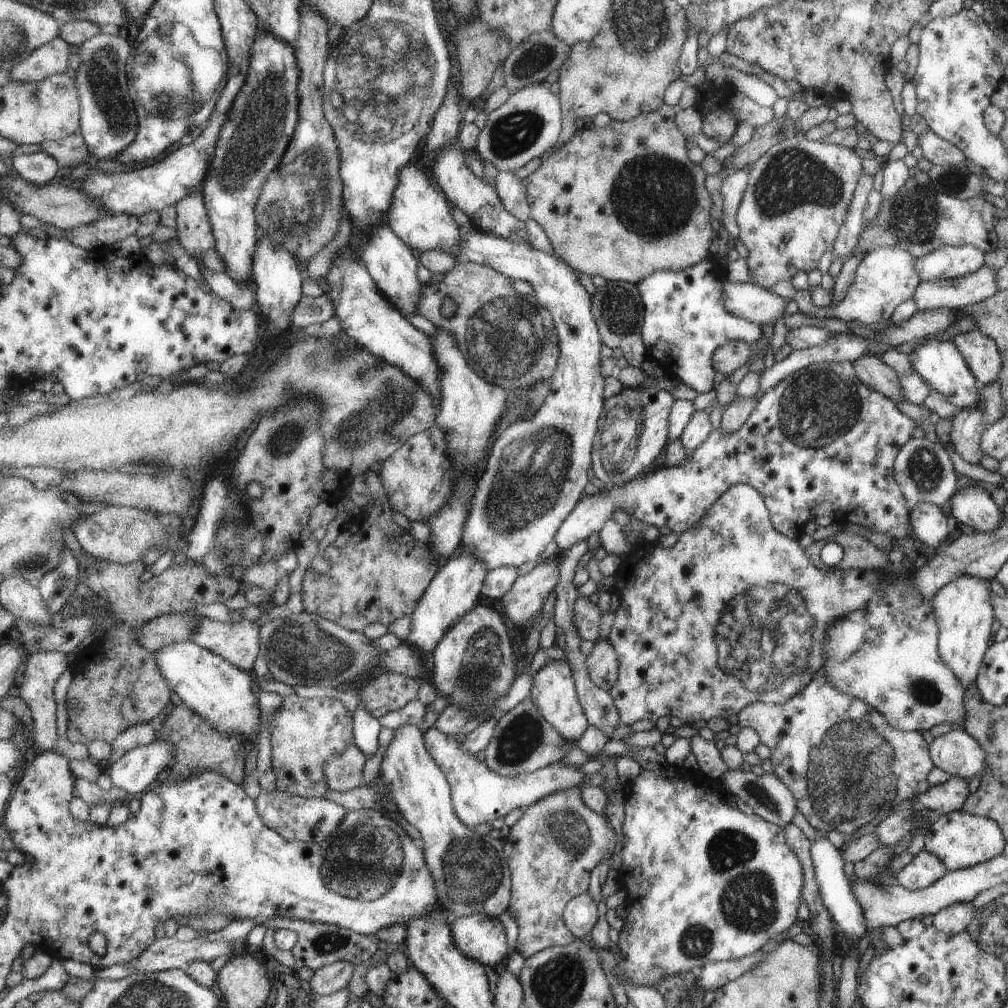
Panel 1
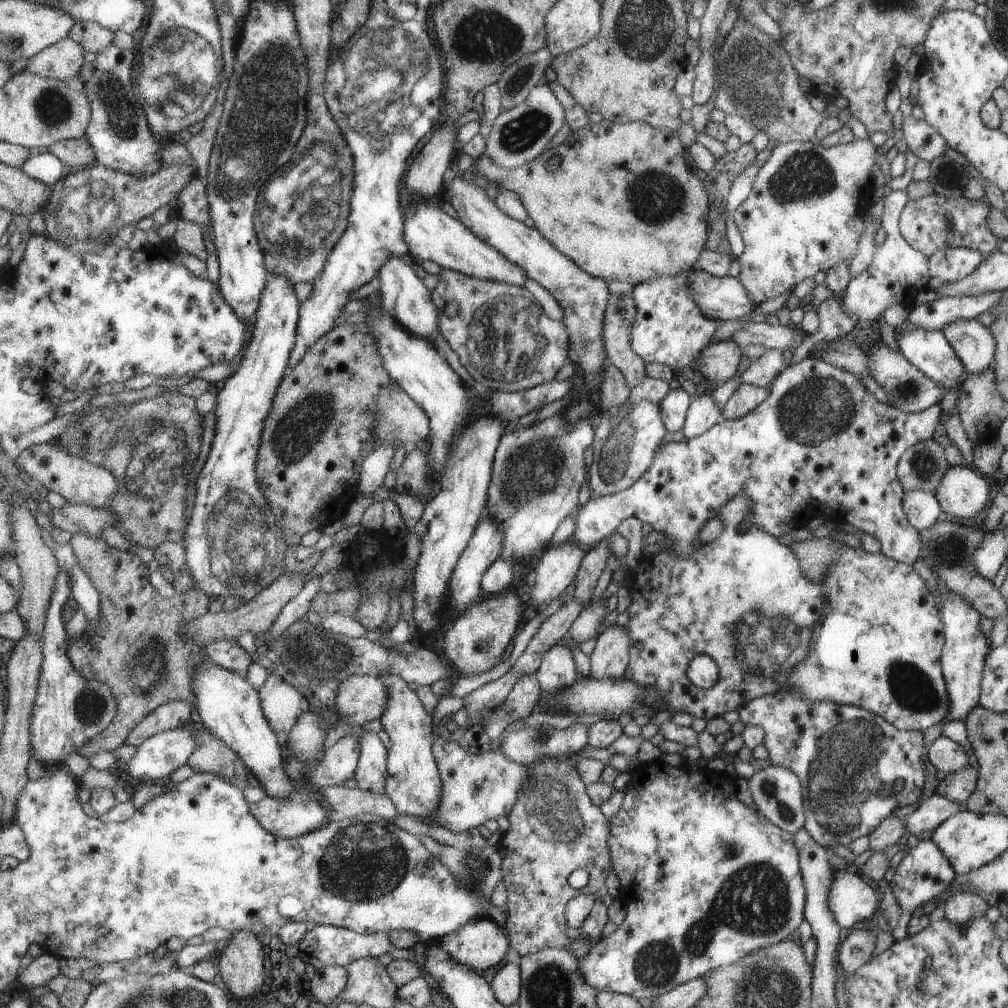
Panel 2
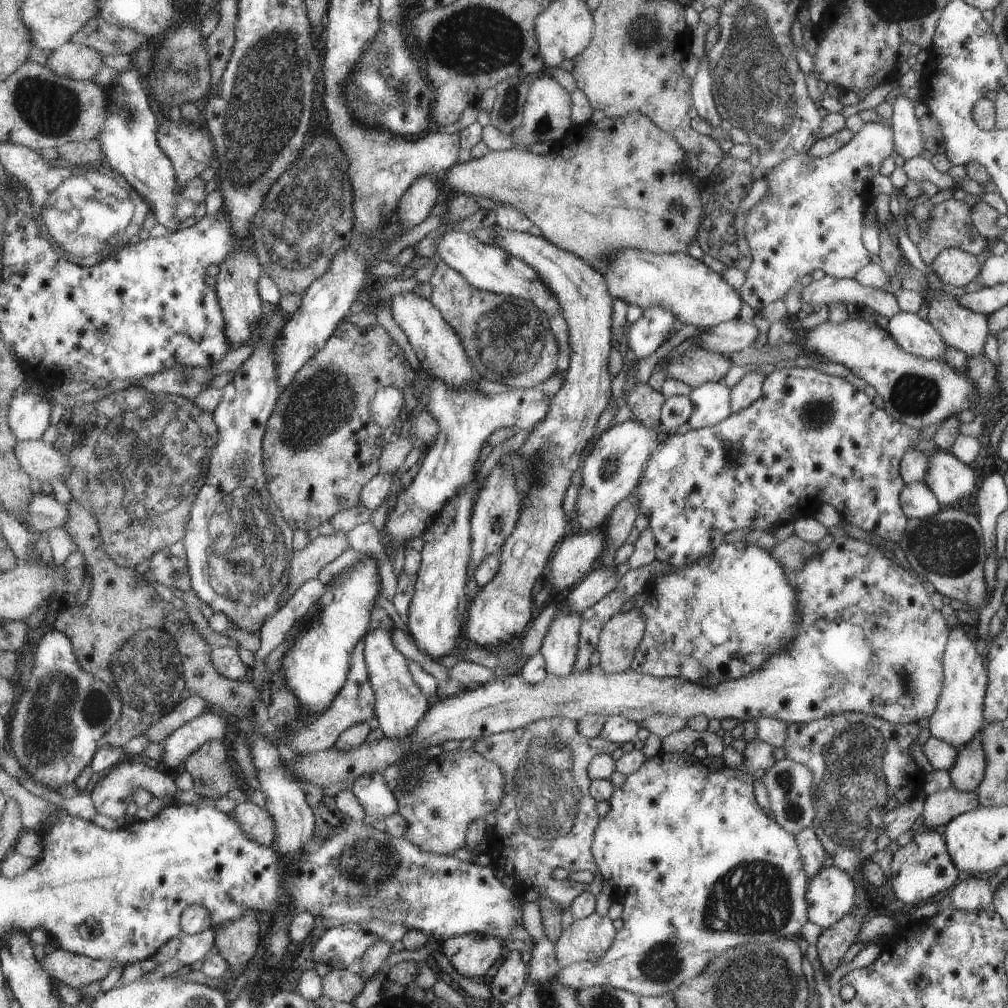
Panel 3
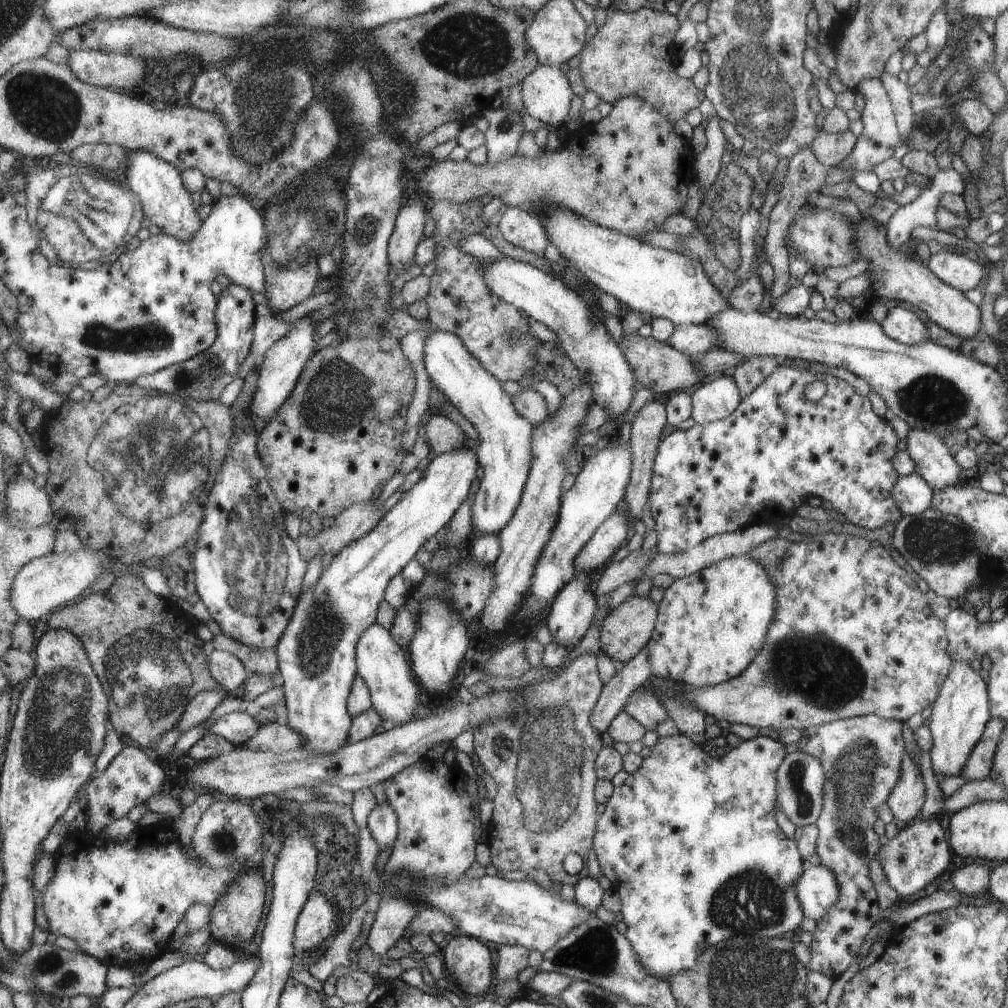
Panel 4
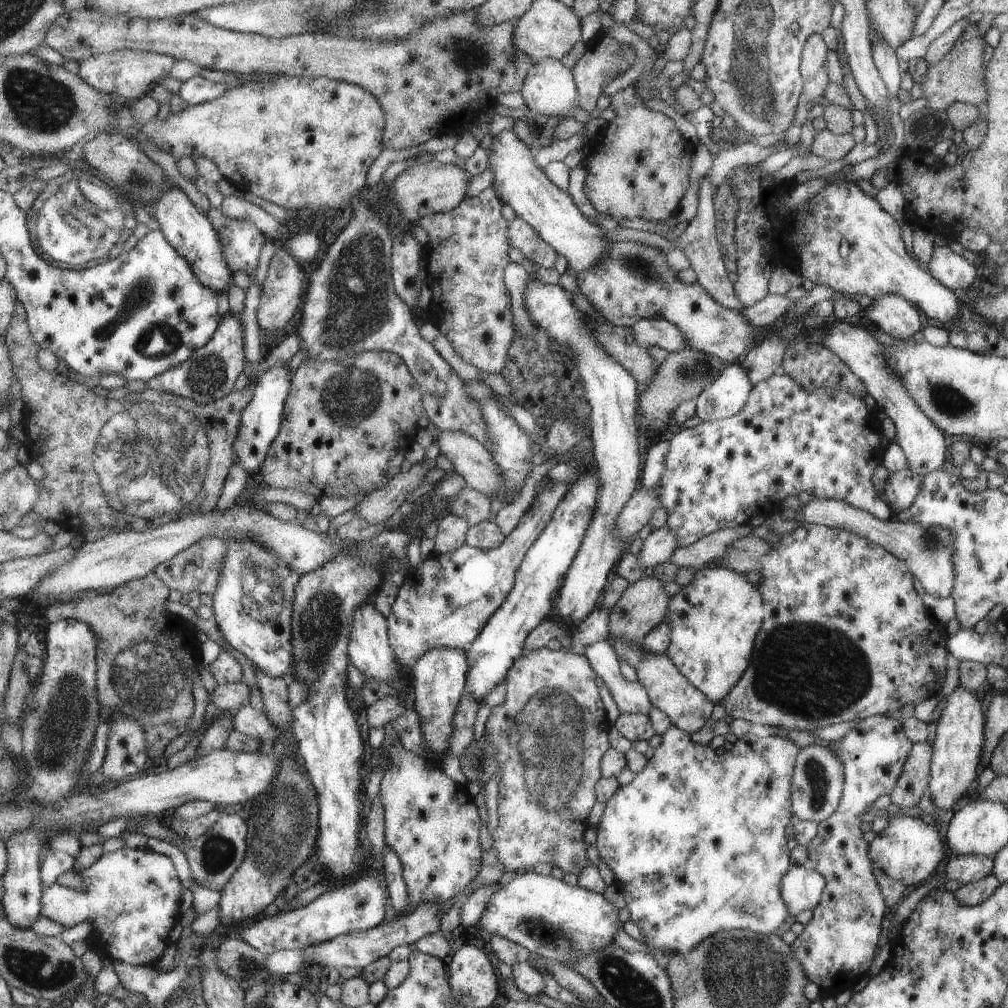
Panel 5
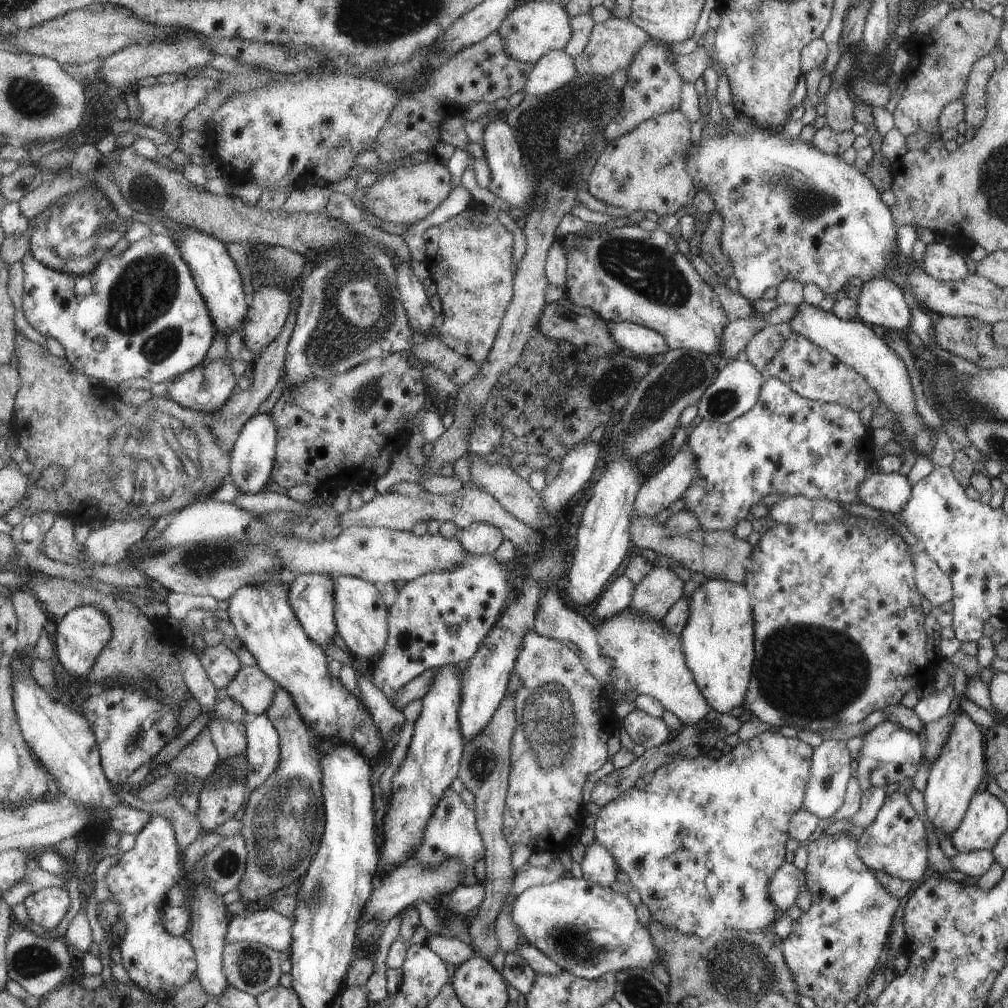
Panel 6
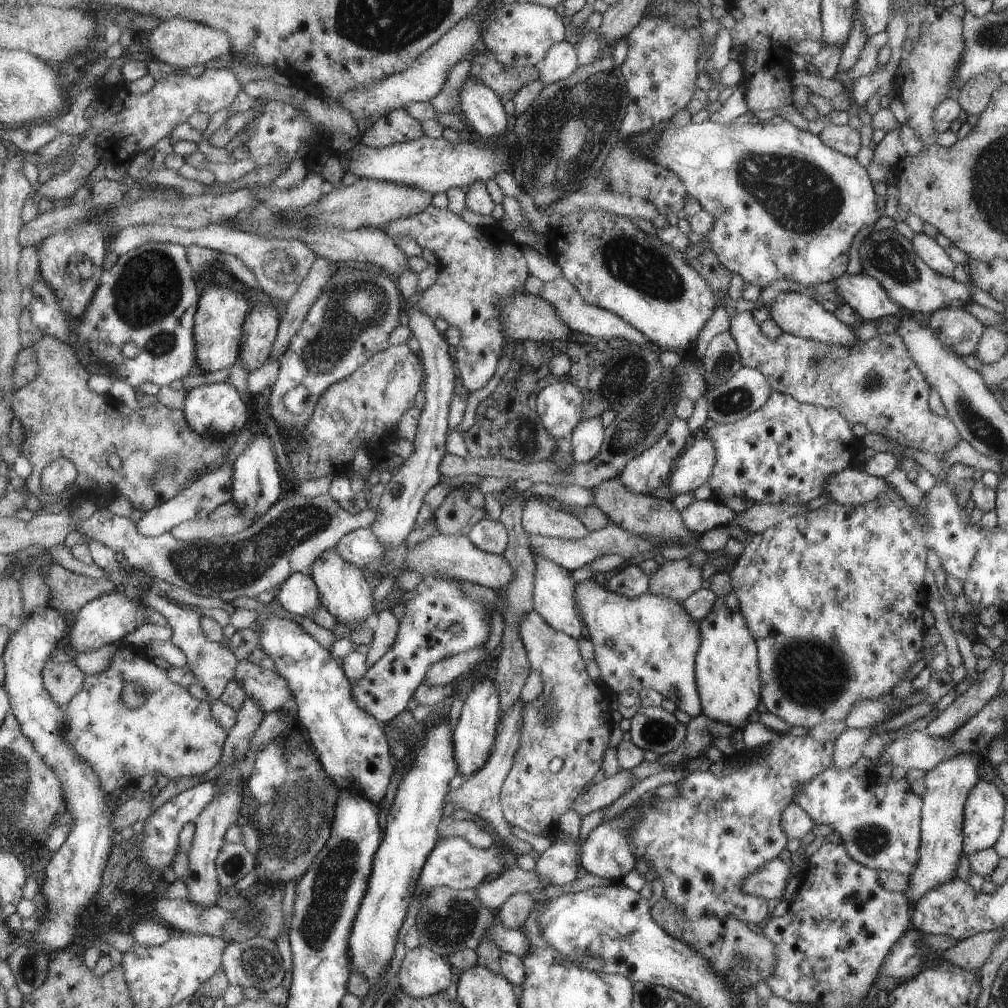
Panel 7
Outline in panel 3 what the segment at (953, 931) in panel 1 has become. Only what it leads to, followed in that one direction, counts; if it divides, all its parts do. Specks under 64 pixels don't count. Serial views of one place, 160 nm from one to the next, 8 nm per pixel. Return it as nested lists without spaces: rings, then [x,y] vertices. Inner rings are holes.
[[[974,876],[958,882],[952,890],[952,906],[969,912],[990,911],[993,908],[993,892],[986,880]]]

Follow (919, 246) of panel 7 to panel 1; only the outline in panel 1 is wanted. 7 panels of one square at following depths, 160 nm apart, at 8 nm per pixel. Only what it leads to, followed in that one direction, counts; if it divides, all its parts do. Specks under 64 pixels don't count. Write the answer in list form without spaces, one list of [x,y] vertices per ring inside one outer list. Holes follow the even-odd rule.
[[[944,246],[925,257],[918,257],[914,266],[921,282],[950,280],[979,270],[985,264],[984,257],[976,246]]]

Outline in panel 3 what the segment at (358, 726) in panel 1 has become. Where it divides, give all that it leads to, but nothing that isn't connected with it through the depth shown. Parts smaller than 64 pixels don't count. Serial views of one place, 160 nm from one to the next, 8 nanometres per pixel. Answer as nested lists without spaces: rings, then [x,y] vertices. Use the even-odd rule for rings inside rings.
[[[382,770],[374,774],[364,774],[353,787],[368,812],[367,820],[378,828],[383,827],[384,820],[388,820],[392,814],[401,813],[394,786],[386,784],[384,773]]]

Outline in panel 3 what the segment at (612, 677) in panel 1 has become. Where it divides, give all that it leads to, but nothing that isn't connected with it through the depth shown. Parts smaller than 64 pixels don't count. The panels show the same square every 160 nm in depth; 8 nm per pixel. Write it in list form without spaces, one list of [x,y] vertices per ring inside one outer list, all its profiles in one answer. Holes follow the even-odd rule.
[[[636,607],[612,616],[600,632],[598,666],[605,673],[620,673],[631,669],[647,625],[641,610]]]

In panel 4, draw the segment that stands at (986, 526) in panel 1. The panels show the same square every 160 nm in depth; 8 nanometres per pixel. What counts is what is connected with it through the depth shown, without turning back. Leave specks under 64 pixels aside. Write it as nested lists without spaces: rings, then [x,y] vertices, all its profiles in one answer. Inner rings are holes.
[[[910,428],[907,440],[908,446],[906,446],[906,451],[914,460],[916,473],[926,480],[926,483],[933,488],[933,491],[944,490],[946,486],[960,484],[962,468],[958,465],[955,456],[949,451],[949,448],[946,447],[942,438],[920,428]]]

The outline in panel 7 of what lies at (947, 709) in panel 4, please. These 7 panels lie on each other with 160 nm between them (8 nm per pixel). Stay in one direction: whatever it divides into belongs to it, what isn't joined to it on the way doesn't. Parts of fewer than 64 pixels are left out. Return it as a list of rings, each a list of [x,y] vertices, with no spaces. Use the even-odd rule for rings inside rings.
[[[962,753],[939,762],[925,776],[925,806],[921,814],[920,858],[909,874],[906,896],[915,905],[929,890],[954,880],[962,854],[962,826],[965,826],[965,802],[978,782],[978,762],[970,753]]]

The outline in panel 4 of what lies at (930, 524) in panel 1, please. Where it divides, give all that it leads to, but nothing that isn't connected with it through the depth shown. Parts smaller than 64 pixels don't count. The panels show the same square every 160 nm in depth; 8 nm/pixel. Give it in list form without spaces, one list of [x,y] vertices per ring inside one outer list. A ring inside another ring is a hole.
[[[916,472],[901,476],[893,488],[894,499],[904,516],[922,515],[933,505],[934,491],[926,480]]]

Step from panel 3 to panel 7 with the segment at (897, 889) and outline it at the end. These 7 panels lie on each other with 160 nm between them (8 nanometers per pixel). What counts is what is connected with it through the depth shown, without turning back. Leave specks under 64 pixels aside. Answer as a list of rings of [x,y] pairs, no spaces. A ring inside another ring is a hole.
[[[831,764],[812,781],[802,784],[793,802],[808,812],[815,824],[832,826],[850,856],[862,866],[909,876],[920,858],[923,798],[910,792],[906,777],[894,780],[891,776],[884,784],[868,781],[868,786],[862,786],[862,781],[853,766],[839,769]]]

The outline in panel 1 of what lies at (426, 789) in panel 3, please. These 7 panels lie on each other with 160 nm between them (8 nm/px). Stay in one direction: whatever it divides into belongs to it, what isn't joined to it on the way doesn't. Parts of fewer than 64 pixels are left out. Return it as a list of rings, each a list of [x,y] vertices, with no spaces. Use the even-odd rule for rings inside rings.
[[[432,727],[427,730],[425,738],[429,754],[448,776],[448,782],[452,788],[453,807],[458,819],[468,827],[473,828],[484,823],[491,824],[492,821],[506,817],[519,807],[527,808],[541,801],[542,798],[549,797],[550,794],[581,786],[584,778],[584,773],[578,770],[577,766],[560,766],[556,763],[510,778],[510,776],[496,774],[486,766],[484,760],[478,760],[476,755],[462,750],[454,735],[442,734],[440,730]]]

